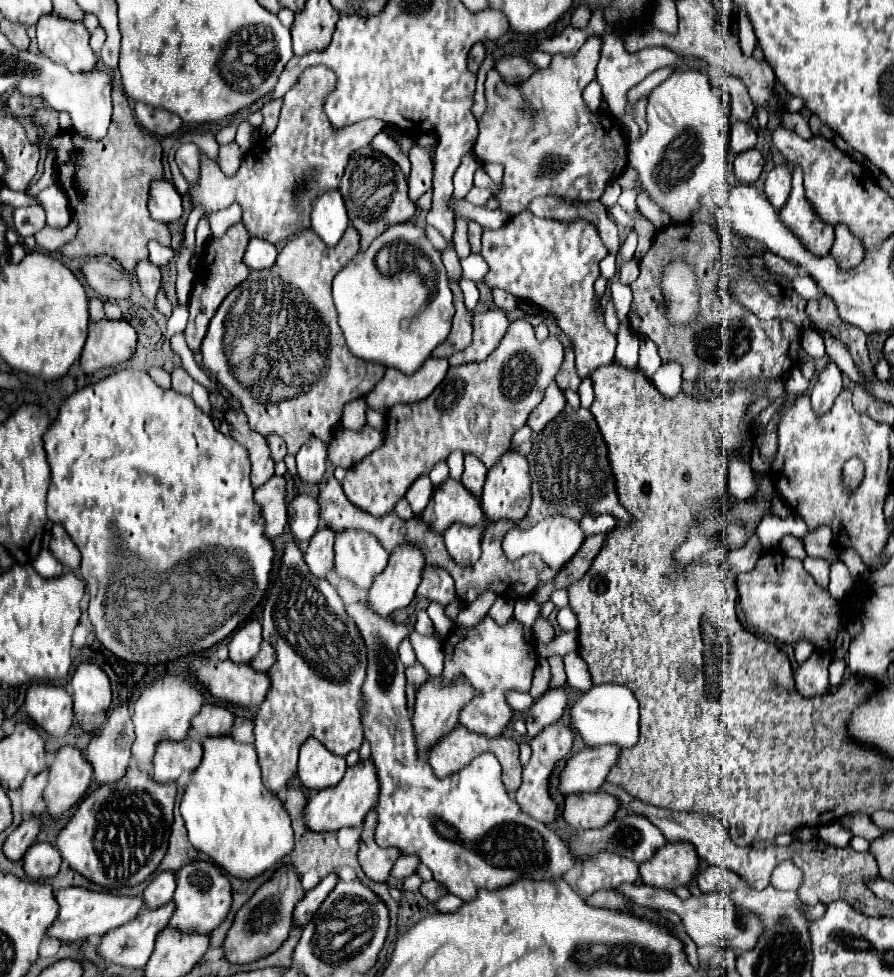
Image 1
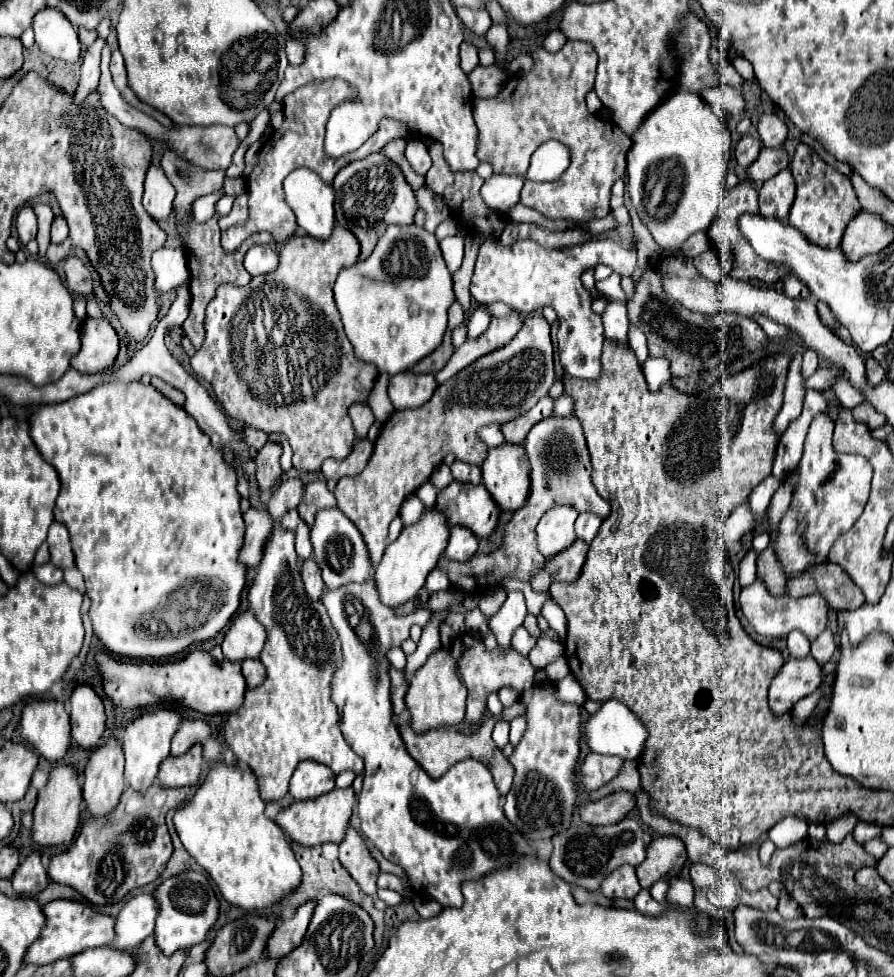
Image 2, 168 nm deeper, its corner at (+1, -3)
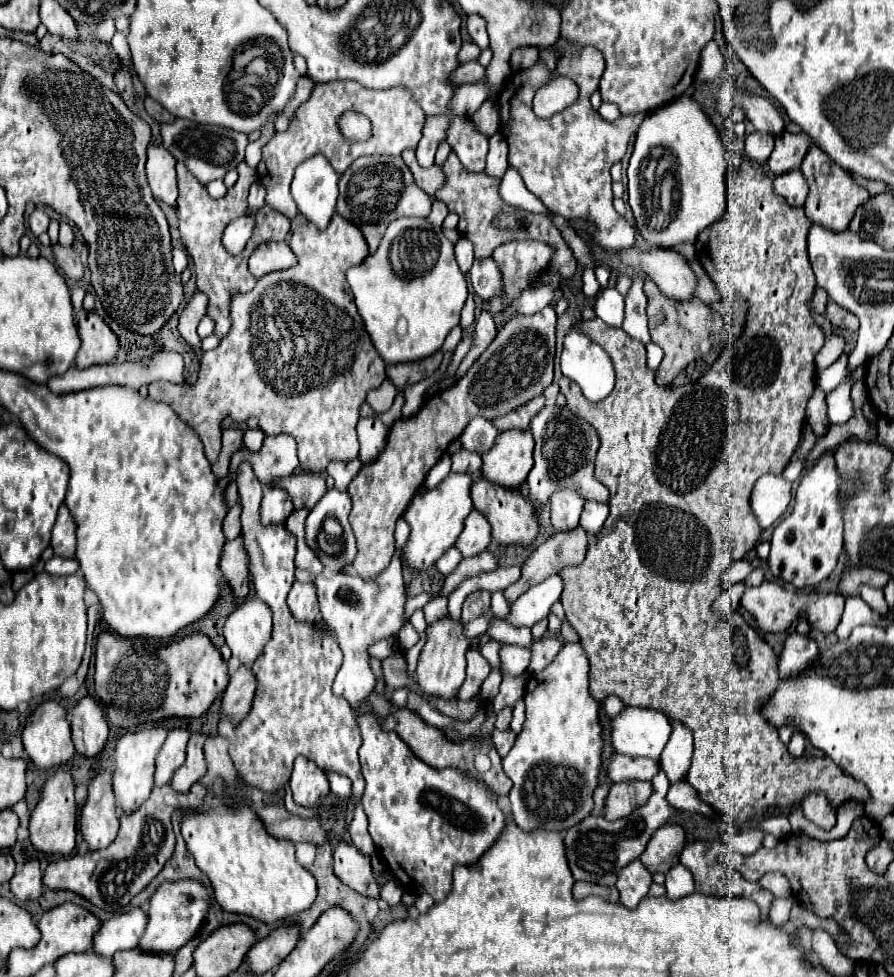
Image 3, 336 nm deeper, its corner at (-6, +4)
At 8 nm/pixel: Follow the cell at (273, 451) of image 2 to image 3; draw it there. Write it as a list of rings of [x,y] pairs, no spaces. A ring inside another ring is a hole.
[[[279,434],[279,436],[267,436],[259,452],[250,452],[245,448],[237,450],[231,457],[229,474],[218,480],[218,486],[221,489],[226,489],[241,462],[249,462],[255,476],[261,480],[261,484],[267,486],[275,478],[293,474],[293,470],[299,466],[297,444],[291,436]]]

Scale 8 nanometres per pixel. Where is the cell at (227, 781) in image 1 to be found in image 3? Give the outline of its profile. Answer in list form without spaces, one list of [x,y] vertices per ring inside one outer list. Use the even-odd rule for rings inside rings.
[[[221,800],[215,810],[183,816],[181,834],[197,868],[209,880],[215,902],[225,912],[273,924],[295,916],[313,904],[317,894],[315,878],[297,862],[295,846],[287,840],[267,836],[263,822],[251,808],[233,810]]]

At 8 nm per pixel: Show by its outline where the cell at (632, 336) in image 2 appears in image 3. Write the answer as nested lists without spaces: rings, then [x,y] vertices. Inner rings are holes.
[[[635,278],[629,294],[625,296],[625,318],[623,318],[621,330],[625,330],[629,338],[639,340],[643,344],[651,340],[649,330],[647,330],[645,304],[647,304],[647,296],[643,294],[643,280]]]

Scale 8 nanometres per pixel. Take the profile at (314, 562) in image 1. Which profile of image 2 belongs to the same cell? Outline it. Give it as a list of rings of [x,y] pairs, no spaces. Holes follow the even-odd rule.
[[[306,559],[302,565],[302,581],[304,581],[304,591],[308,593],[310,599],[320,599],[324,591],[324,581],[320,575],[320,565],[314,559]]]

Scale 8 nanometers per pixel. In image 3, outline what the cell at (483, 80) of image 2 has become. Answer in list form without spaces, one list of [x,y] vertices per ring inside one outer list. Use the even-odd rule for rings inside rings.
[[[467,62],[449,76],[449,82],[455,86],[461,86],[461,84],[469,84],[469,82],[479,82],[483,78],[485,78],[485,68],[479,62]]]

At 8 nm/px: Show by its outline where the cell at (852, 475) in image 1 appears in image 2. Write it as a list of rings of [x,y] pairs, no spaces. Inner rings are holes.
[[[828,413],[814,415],[800,459],[800,485],[780,523],[776,539],[776,553],[786,575],[796,575],[812,563],[824,563],[832,543],[854,525],[868,501],[872,465],[863,456],[836,453],[832,447],[832,431],[834,423]]]

